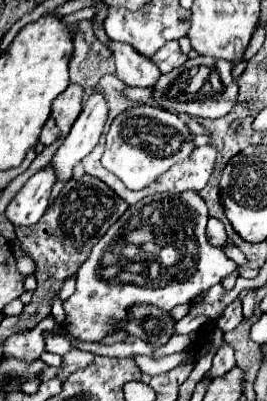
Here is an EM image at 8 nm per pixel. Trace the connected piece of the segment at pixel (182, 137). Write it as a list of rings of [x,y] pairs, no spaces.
[[[137,105],[137,109],[129,109],[129,113],[121,113],[121,117],[113,119],[107,131],[101,165],[117,175],[129,189],[143,189],[173,163],[189,157],[191,151],[191,135],[175,113],[167,113],[165,109],[151,105]]]

